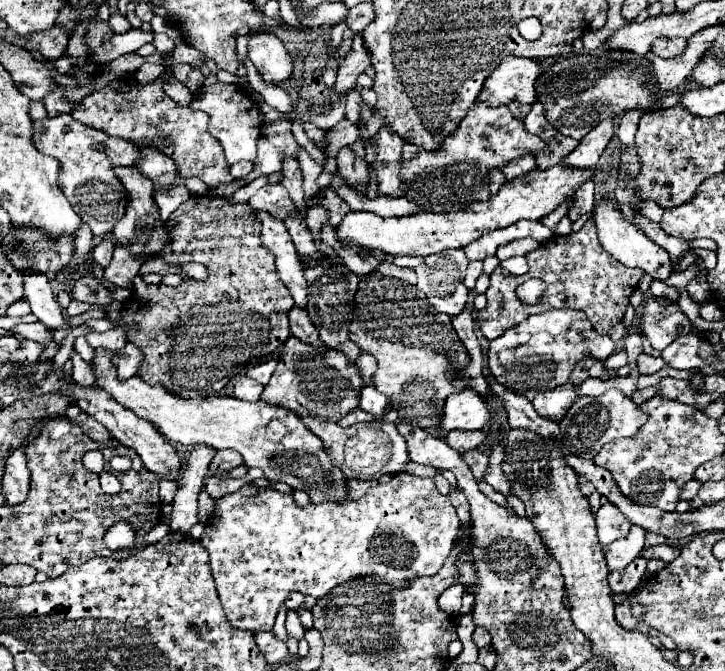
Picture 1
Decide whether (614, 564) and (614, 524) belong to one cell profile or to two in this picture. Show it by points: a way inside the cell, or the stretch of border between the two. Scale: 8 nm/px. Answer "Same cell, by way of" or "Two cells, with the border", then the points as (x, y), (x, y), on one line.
Two cells, with the border (605, 553), (607, 552), (607, 548), (610, 545), (612, 545), (613, 542), (619, 541), (620, 539), (625, 539), (632, 526)

